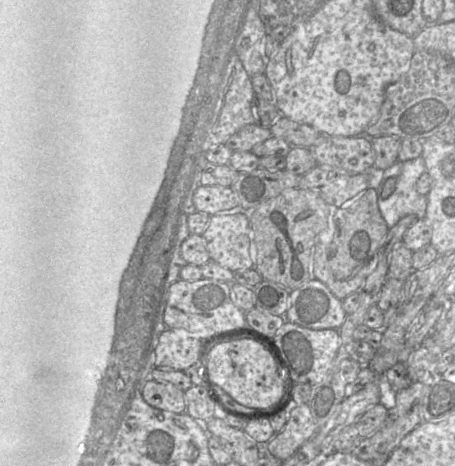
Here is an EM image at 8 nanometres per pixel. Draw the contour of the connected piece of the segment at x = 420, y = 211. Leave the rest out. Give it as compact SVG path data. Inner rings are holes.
M422 156L408 161L398 160L384 170L377 188L378 206L389 229L407 215L415 215L417 219L425 218L427 196L420 195L416 190L417 181L424 172L426 164ZM389 178L396 178L396 187L389 197L383 198L382 190Z

